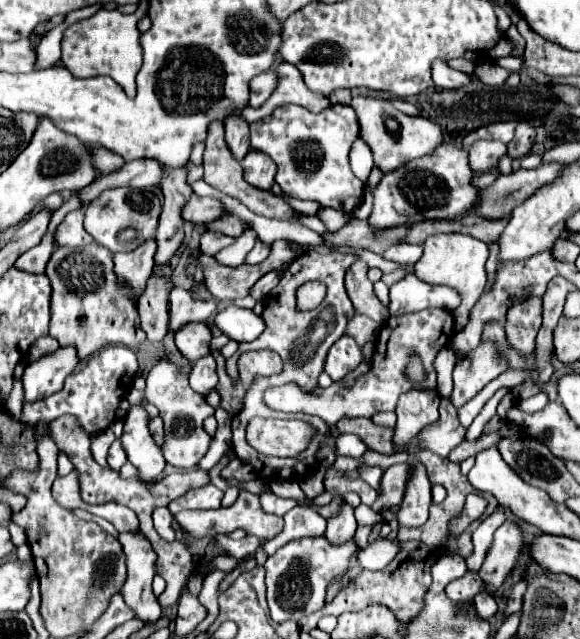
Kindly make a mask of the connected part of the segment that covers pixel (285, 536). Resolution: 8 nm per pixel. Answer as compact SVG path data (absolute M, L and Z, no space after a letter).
M293 507L291 511L285 513L285 529L277 539L271 539L269 543L263 545L267 555L273 555L279 547L283 547L291 539L299 537L317 537L325 533L325 519L317 515L315 509L311 507Z

